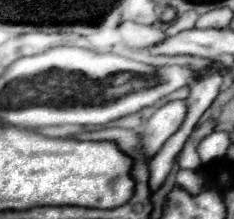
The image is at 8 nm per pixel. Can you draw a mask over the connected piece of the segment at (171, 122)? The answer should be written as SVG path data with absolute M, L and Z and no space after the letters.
M174 100L154 112L154 116L142 128L142 148L148 156L154 156L162 144L180 130L186 110L188 106L184 100Z

